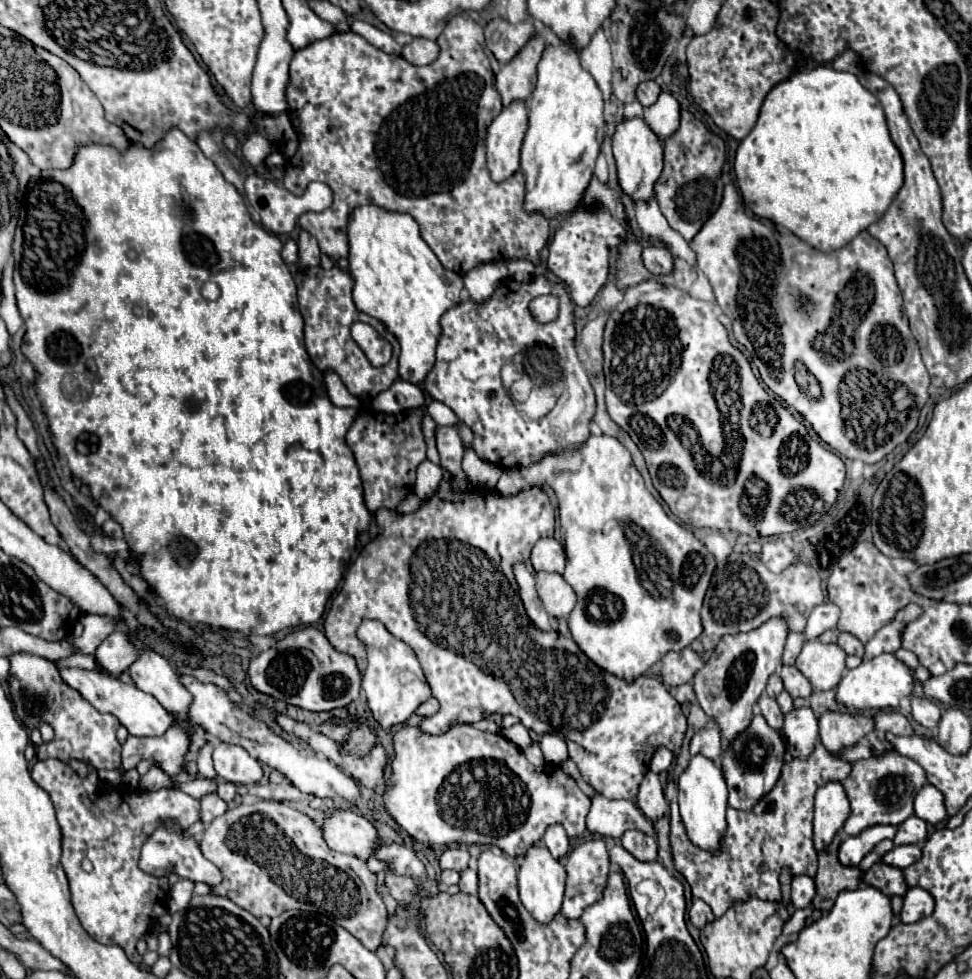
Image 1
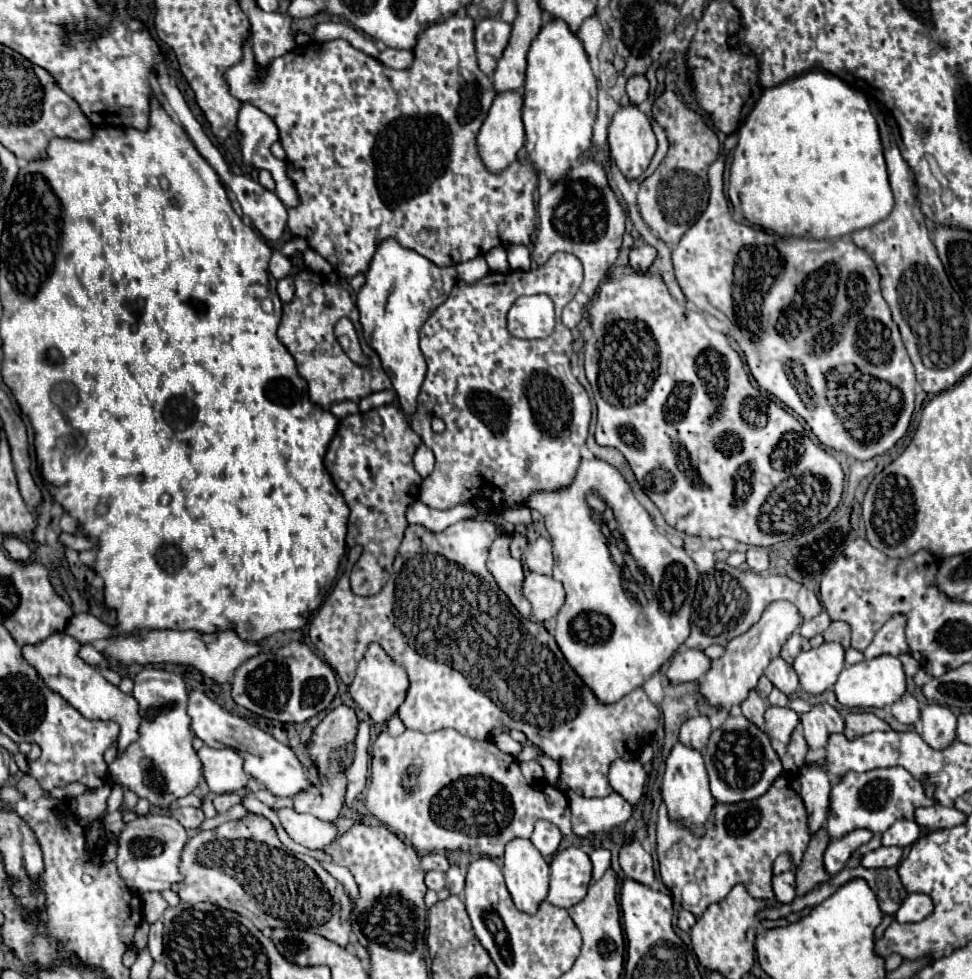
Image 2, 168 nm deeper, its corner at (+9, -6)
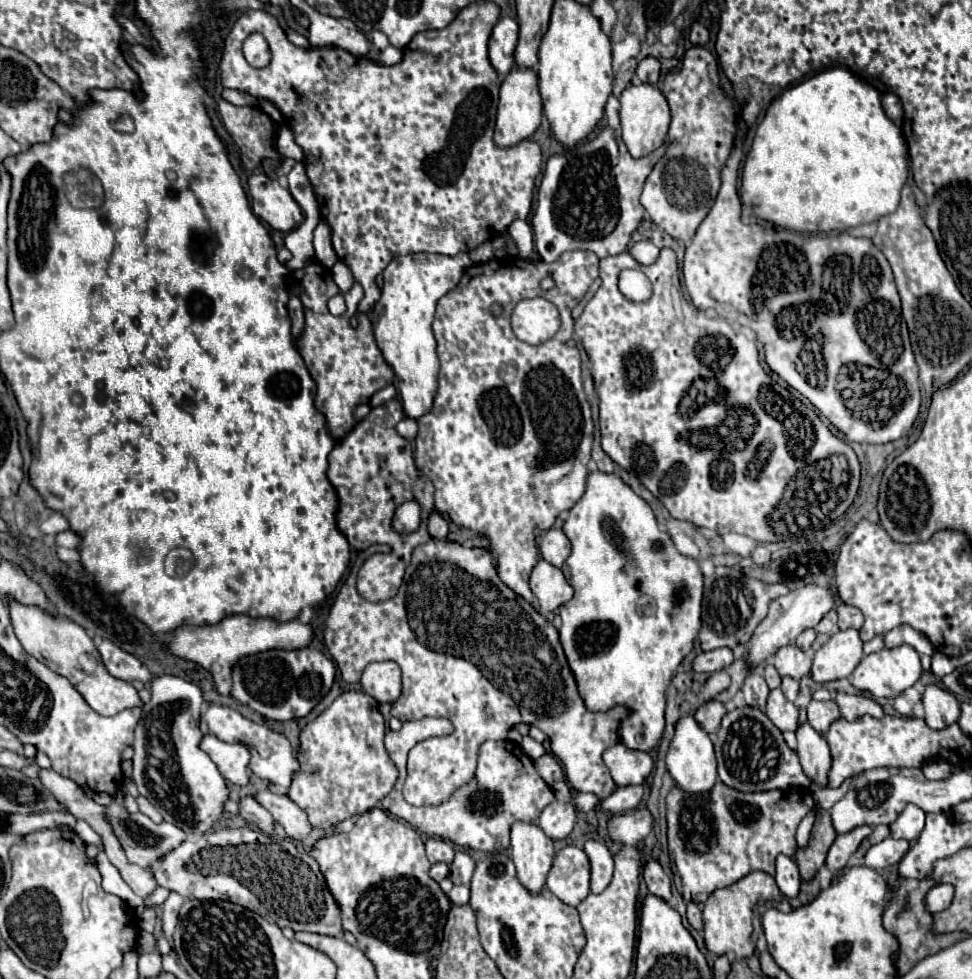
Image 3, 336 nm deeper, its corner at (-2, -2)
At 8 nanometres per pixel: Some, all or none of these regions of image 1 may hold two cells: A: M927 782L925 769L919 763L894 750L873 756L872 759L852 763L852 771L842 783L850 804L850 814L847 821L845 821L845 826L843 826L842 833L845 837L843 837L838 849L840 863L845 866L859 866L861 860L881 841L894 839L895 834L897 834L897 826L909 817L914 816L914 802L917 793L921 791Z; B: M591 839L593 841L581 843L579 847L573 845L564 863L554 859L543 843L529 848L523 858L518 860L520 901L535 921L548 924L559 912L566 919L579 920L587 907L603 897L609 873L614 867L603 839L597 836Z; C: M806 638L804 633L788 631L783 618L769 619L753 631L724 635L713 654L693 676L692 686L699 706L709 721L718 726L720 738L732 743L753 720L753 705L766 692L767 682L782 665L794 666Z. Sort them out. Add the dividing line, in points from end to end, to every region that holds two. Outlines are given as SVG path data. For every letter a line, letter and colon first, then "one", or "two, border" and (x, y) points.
A: two, border (896, 826), (893, 824), (876, 824), (865, 828), (858, 834), (845, 836)
B: two, border (564, 863), (566, 878), (560, 912)
C: two, border (790, 632), (786, 636), (781, 652), (782, 664)

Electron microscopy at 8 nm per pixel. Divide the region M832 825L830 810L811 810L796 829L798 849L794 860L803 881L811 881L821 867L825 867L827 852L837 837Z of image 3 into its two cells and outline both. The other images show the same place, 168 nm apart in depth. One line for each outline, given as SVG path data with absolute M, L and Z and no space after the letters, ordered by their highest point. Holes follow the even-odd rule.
M815 809L815 822L810 834L808 845L798 848L794 860L803 881L811 881L821 867L825 867L827 852L837 837L837 832L832 825L830 810Z
M811 810L810 813L806 815L797 826L796 843L800 849L803 849L808 845L813 824L815 822L815 814L815 810Z

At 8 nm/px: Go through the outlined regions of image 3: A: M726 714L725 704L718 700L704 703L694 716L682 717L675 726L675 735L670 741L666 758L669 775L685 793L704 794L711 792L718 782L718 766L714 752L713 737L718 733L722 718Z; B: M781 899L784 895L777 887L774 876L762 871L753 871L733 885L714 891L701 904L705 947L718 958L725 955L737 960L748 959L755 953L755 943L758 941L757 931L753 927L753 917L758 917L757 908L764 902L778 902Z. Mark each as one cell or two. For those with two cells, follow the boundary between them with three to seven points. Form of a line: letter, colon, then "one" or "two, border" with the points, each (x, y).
A: two, border (694, 716), (694, 720), (712, 737)
B: one

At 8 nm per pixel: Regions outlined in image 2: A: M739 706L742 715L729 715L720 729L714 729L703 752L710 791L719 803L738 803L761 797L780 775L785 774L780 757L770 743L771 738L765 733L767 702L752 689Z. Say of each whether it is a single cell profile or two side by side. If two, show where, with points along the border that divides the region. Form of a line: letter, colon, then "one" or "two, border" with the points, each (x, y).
A: two, border (742, 715), (753, 723), (764, 730)

